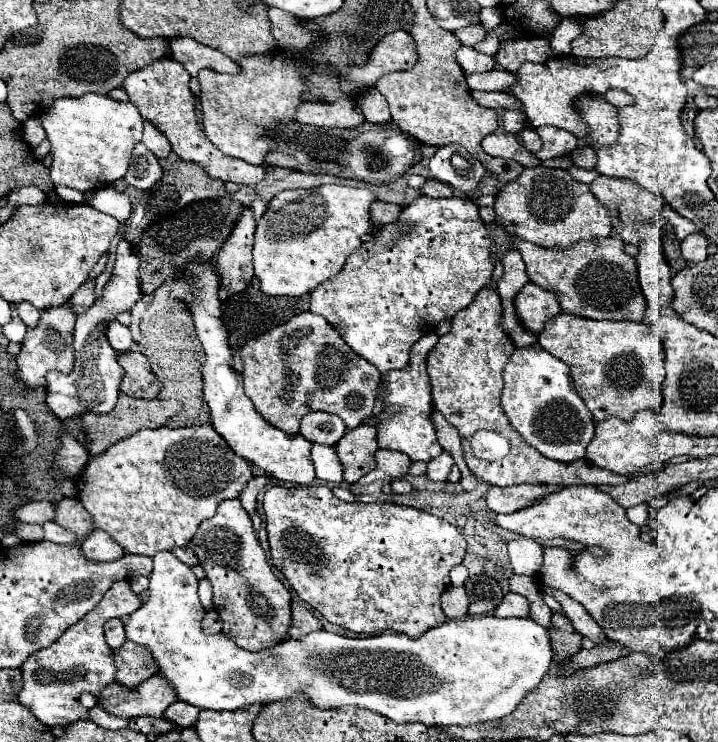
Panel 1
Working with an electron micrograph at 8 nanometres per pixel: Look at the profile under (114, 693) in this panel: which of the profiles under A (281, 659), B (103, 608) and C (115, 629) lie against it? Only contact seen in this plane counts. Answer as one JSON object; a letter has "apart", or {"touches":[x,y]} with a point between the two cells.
{"A":{"touches":[169,685]},"B":{"touches":[110,713]},"C":"apart"}

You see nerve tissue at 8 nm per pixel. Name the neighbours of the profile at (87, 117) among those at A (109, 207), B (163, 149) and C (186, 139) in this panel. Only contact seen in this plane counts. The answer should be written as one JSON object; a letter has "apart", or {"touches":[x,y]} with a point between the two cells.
{"A":{"touches":[100,188]},"B":{"touches":[142,131]},"C":{"touches":[137,109]}}

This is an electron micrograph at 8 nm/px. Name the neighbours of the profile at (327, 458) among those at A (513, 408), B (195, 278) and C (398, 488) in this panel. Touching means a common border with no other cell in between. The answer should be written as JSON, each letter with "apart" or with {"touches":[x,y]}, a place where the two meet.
{"A":"apart","B":{"touches":[312,461]},"C":"apart"}

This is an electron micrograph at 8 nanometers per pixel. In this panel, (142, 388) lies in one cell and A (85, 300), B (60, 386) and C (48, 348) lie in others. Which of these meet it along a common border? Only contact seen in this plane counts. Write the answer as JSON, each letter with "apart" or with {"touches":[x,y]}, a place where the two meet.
{"A":"apart","B":{"touches":[123,371]},"C":"apart"}

